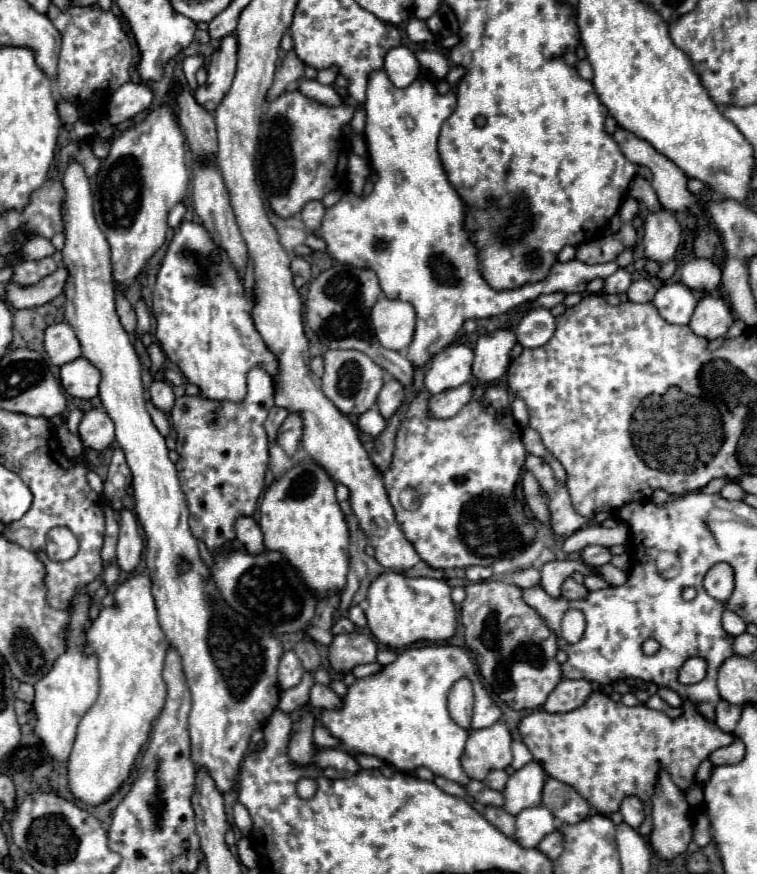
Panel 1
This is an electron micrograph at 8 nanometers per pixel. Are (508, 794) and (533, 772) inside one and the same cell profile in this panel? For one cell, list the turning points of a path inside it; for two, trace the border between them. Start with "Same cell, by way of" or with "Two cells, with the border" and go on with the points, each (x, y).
Same cell, by way of (522, 782)

